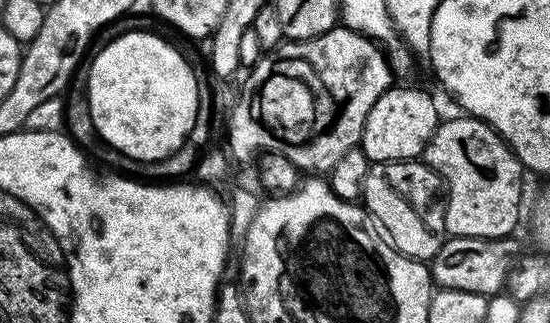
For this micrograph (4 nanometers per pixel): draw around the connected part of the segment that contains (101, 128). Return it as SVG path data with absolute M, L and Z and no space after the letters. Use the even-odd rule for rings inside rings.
M130 29L125 31L119 37L114 37L98 54L94 57L94 62L90 65L90 73L85 74L86 79L86 98L90 104L90 118L94 124L94 131L99 138L109 148L115 149L117 153L122 153L125 157L131 157L134 161L162 161L165 157L171 157L182 144L186 142L186 136L192 131L194 120L198 114L198 94L200 86L194 78L194 73L190 70L188 62L182 58L182 53L174 45L169 45L166 41L158 41L157 32L151 31L145 33L139 29Z

